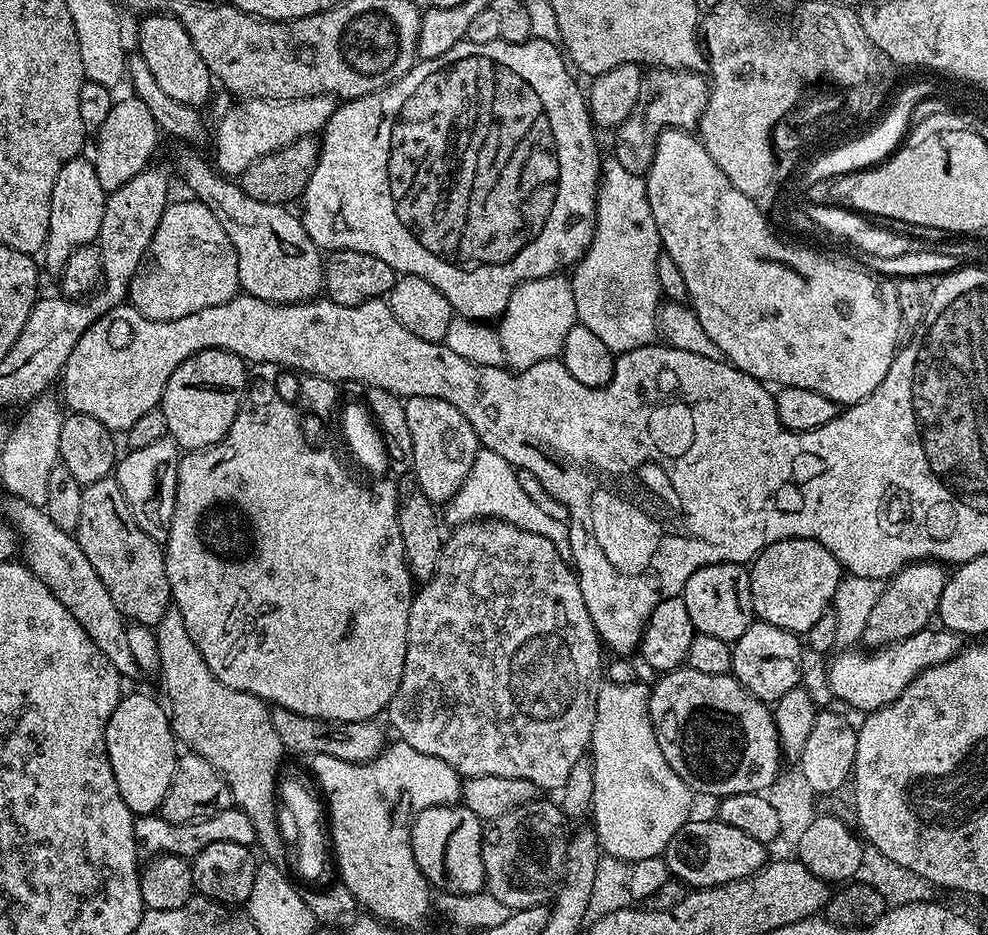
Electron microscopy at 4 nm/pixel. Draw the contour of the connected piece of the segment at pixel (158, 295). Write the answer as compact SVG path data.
M195 198L187 199L184 202L173 201L165 208L160 225L152 236L150 245L152 265L148 269L145 267L130 285L131 307L137 308L140 315L150 322L186 318L190 314L202 311L203 308L225 304L228 300L235 299L240 288L236 251L232 249L226 230L222 230L218 218L214 218L213 212L204 203Z

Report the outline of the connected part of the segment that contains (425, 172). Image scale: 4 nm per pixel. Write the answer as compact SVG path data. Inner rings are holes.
M465 38L458 46L446 50L446 54L438 54L438 58L420 60L405 76L398 78L398 82L386 85L379 92L343 101L324 127L324 141L319 141L316 165L304 188L302 223L306 234L321 250L358 250L374 254L374 258L382 258L382 262L390 265L397 274L426 278L426 282L450 302L456 316L481 322L495 321L503 316L508 296L517 284L571 269L591 246L602 153L596 145L598 132L588 112L588 101L575 78L569 61L553 41L531 39L511 44L498 39L479 44Z

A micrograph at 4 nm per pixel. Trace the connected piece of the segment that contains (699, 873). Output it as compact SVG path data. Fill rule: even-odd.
M718 818L712 820L689 819L687 824L663 845L662 855L668 863L669 873L681 880L689 889L713 888L715 884L725 884L753 876L766 863L765 845L759 844L750 834L726 826Z

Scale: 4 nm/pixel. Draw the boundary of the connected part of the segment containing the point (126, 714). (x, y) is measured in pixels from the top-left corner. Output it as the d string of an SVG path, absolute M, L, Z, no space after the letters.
M132 692L121 695L114 714L110 714L110 722L106 722L106 750L110 758L110 766L114 770L114 782L118 782L118 794L122 794L122 802L136 816L150 816L159 813L162 802L166 798L166 790L170 790L170 782L174 778L178 759L178 741L172 733L172 721L165 705L160 704L152 696L144 692Z

